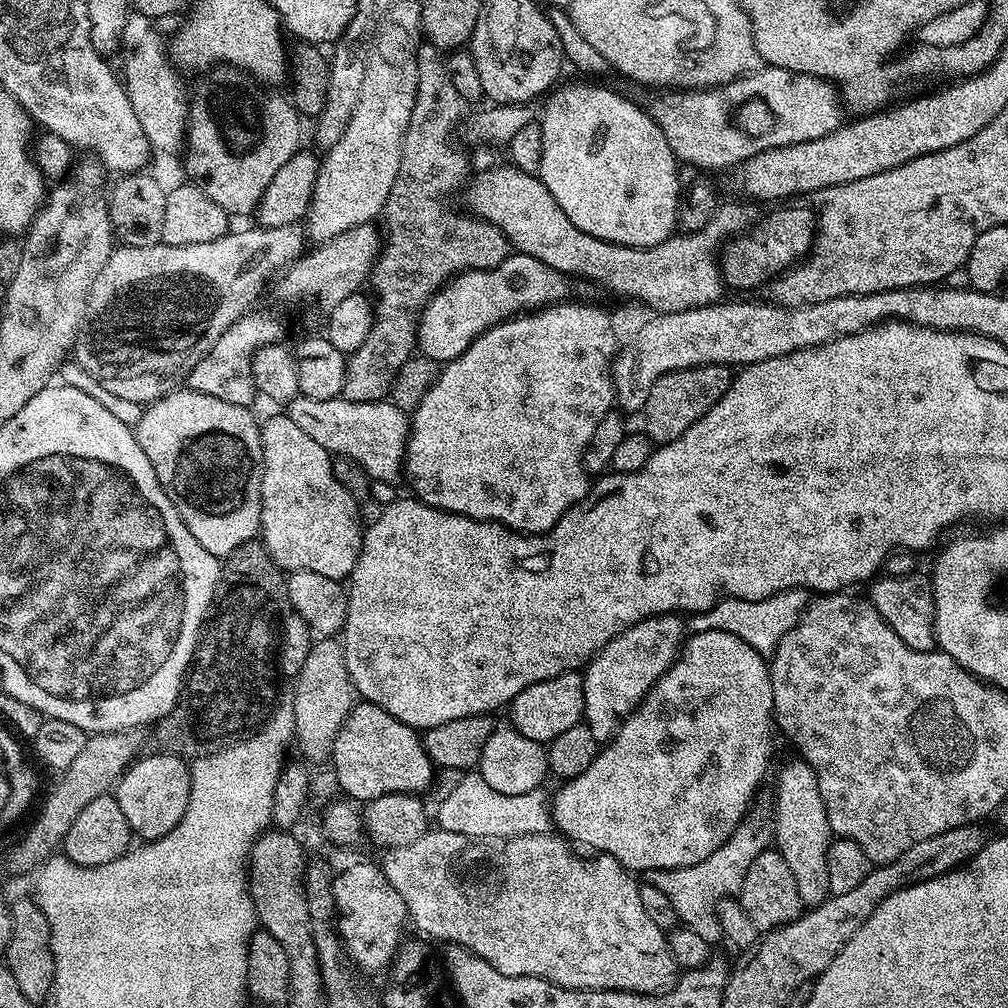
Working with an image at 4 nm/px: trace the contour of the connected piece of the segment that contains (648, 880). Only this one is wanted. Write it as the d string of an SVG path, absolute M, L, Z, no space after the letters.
M748 818L737 826L734 834L730 834L726 842L722 842L722 846L718 846L718 850L710 854L710 858L685 868L659 868L653 872L646 872L643 873L642 880L645 884L657 887L666 896L668 906L675 910L677 919L683 927L694 930L694 934L702 934L702 938L706 938L709 942L716 942L721 939L720 923L716 917L716 909L720 907L720 901L735 897L739 893L742 882L746 882L746 870L750 870L754 858L758 858L758 854L765 851L765 848L764 836L760 833L759 826L752 821L752 818Z

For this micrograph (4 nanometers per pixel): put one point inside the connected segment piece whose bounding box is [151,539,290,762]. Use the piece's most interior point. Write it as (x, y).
(230, 690)

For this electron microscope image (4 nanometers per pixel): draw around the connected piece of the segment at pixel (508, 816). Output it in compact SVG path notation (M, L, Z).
M469 770L457 780L458 784L445 796L438 808L437 825L451 833L468 837L514 837L546 834L552 826L551 799L545 789L526 794L508 795L493 790L478 770Z

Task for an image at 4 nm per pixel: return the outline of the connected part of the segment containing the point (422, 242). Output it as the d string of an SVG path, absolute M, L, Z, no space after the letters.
M427 42L421 43L416 49L416 66L418 68L416 101L410 114L410 126L404 135L398 178L394 178L390 198L382 213L384 224L382 223L380 255L376 257L370 275L370 288L372 284L373 292L371 295L374 297L372 329L370 334L366 334L366 342L362 342L359 350L347 357L348 369L342 396L343 399L354 402L383 400L391 393L398 370L417 351L416 328L420 325L420 313L443 284L447 284L460 272L470 271L471 268L486 270L498 266L506 262L506 258L510 255L508 239L500 228L495 228L485 220L477 220L463 211L455 212L448 205L448 199L459 188L461 191L465 187L470 176L468 156L456 145L456 123L460 120L462 101L458 90L454 90L454 85L450 83L450 77L446 74L441 49Z

